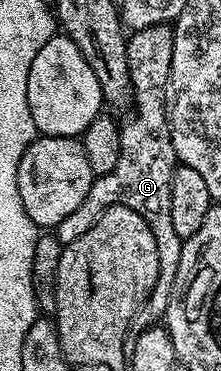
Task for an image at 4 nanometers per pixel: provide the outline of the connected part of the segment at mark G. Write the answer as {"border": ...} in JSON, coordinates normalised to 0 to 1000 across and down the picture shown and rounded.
{"border":[[[760,62],[683,67],[665,78],[606,84],[575,105],[575,175],[584,178],[584,232],[593,237],[593,302],[602,313],[548,332],[538,358],[538,434],[502,466],[434,474],[357,563],[303,585],[249,617],[262,644],[308,650],[376,639],[412,606],[493,558],[534,547],[561,558],[611,563],[665,606],[683,606],[683,628],[701,628],[701,660],[719,671],[719,747],[701,757],[701,779],[665,801],[652,836],[674,838],[670,868],[692,876],[724,873],[756,844],[756,822],[774,811],[774,768],[792,768],[792,736],[810,725],[810,693],[819,690],[824,644],[810,628],[792,628],[792,604],[774,598],[774,488],[801,464],[805,434],[792,412],[792,391],[774,380],[774,348],[765,345],[765,291],[756,286],[756,237],[774,208],[774,132],[783,129],[783,78]]]}

